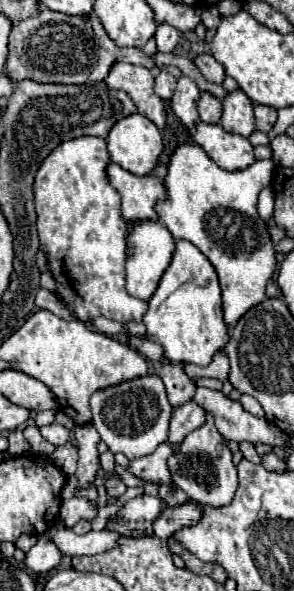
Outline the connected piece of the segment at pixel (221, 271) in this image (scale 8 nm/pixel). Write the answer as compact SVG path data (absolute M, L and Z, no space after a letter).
M184 144L176 148L168 164L168 176L164 180L168 190L168 200L156 204L158 218L162 224L172 232L176 240L192 242L216 268L222 288L222 302L224 302L224 320L230 328L236 326L238 318L246 314L252 306L266 300L266 284L276 270L276 252L274 242L268 232L268 224L260 218L256 210L258 194L264 186L272 184L276 166L272 160L260 160L252 164L248 170L242 172L228 172L220 168L208 154L196 144Z

